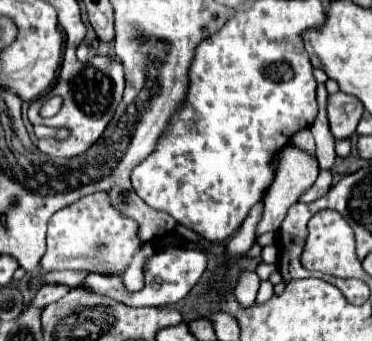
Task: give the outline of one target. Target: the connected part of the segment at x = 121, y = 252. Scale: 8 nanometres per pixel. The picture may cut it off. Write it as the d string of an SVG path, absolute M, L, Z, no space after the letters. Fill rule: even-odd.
M97 193L75 201L71 207L63 207L49 219L47 253L41 259L41 267L45 271L85 269L91 273L121 273L139 247L135 221L119 215L107 195Z

